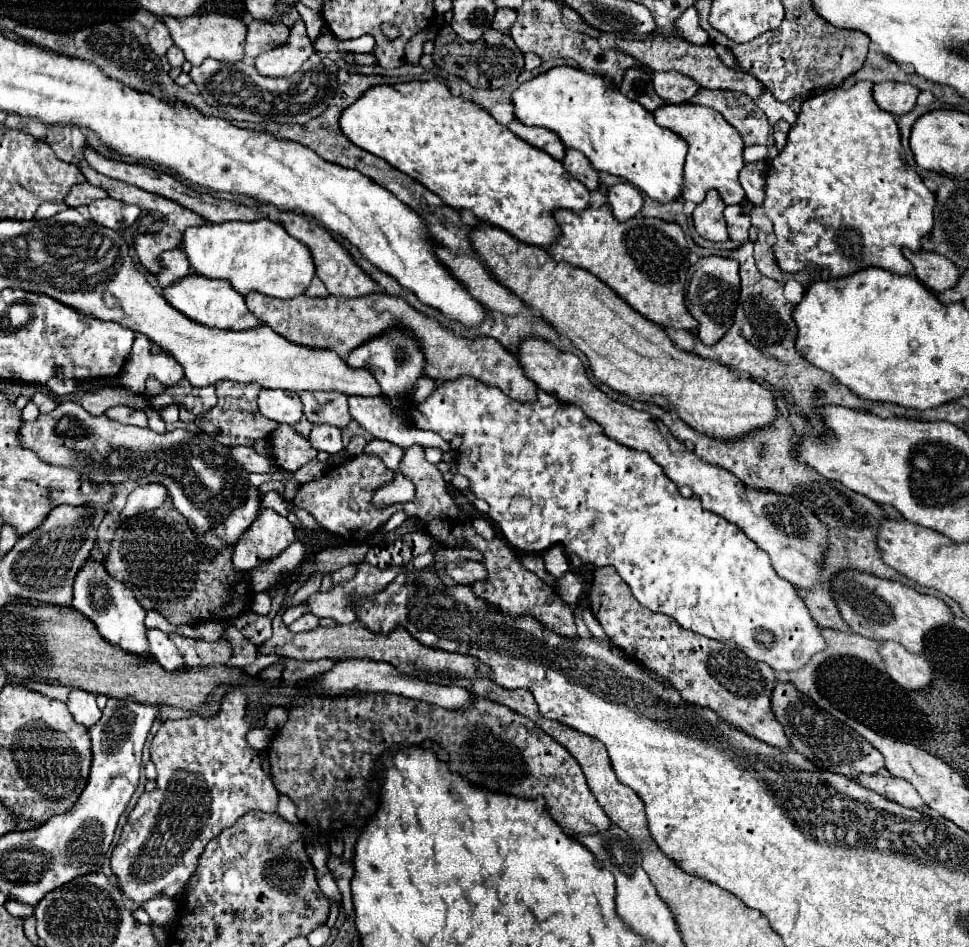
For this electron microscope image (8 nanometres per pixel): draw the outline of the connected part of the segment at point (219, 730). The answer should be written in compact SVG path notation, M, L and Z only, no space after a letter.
M236 691L232 701L222 703L218 715L164 721L154 735L150 757L158 771L158 787L152 793L142 793L110 857L122 895L138 907L160 895L170 899L180 895L206 843L234 825L246 811L276 811L278 791L262 771L256 749L246 743L246 733L256 725L264 727L266 719L248 721L246 697Z

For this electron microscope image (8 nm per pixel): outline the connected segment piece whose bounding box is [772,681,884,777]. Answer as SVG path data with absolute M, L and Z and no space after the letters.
M776 681L772 691L772 711L794 751L804 755L816 767L852 777L854 773L878 773L884 769L884 757L856 731L846 727L842 721L820 709L808 695L800 693L790 681Z

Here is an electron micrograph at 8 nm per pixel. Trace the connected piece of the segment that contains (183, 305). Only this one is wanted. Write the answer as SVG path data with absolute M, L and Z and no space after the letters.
M190 273L188 277L180 279L178 283L174 283L172 287L164 289L164 299L178 309L180 313L184 313L186 317L190 317L192 321L198 321L206 327L216 327L216 329L228 329L228 331L240 331L240 329L254 329L256 325L262 325L260 319L246 307L244 295L236 293L232 289L232 285L228 285L228 281L220 281L220 279L208 279L208 277L200 277L196 273Z

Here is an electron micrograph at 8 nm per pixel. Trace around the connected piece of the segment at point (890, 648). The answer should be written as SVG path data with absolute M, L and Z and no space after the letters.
M886 641L880 647L888 675L904 689L920 691L934 683L934 667L922 657L908 653L900 643Z

